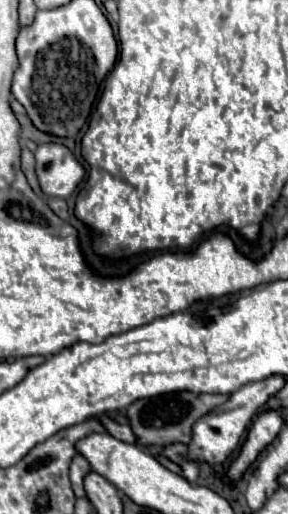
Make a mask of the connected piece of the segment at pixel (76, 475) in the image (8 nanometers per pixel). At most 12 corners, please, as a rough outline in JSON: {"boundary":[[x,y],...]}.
{"boundary":[[82,455],[70,463],[70,481],[76,497],[82,497],[82,471],[90,465]]}

